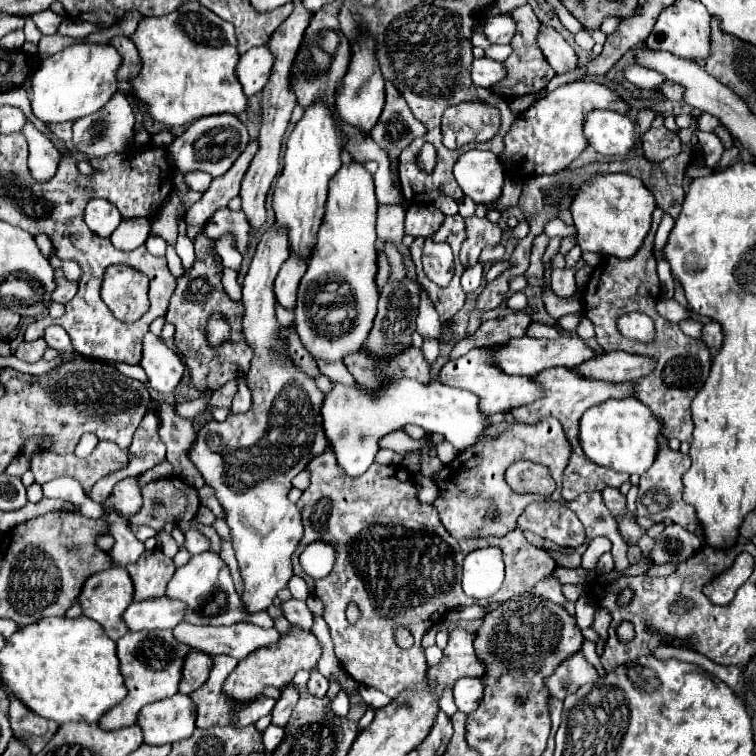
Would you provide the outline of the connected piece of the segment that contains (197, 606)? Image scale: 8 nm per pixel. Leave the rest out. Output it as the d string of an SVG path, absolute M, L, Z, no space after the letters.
M202 552L190 558L190 562L178 568L168 582L166 596L186 604L184 622L188 624L210 624L210 626L230 626L246 620L246 614L240 610L240 598L234 590L228 566L214 552Z

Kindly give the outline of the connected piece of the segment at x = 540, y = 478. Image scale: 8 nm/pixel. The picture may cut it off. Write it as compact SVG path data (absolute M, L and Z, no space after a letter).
M528 460L514 462L506 472L506 482L514 492L520 494L534 492L534 494L548 496L554 492L554 480L550 476L550 470L546 466Z

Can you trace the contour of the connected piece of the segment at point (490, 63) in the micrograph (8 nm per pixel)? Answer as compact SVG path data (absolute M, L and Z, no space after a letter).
M474 58L472 62L472 82L476 86L484 86L484 88L490 88L492 84L496 84L498 80L504 78L504 68L500 62L496 60L490 60L490 58Z

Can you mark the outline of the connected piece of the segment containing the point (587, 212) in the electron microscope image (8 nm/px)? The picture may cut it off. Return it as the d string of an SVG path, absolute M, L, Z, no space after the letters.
M628 174L598 176L578 190L570 206L574 226L578 228L576 242L582 252L598 252L602 256L616 256L622 260L632 258L642 248L644 238L650 232L654 208L656 200L642 186L640 178L632 178Z

